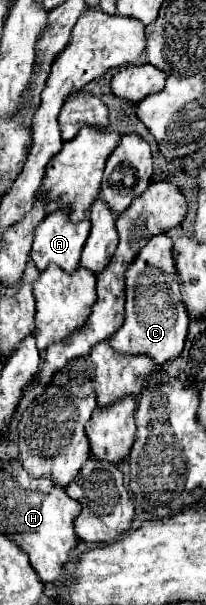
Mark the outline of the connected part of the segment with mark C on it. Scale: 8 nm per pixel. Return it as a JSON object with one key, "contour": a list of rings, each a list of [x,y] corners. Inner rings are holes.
{"contour":[[[156,235],[146,243],[146,247],[126,271],[124,325],[108,339],[108,343],[120,355],[148,355],[158,365],[162,365],[182,353],[188,323],[190,319],[186,307],[182,305],[180,287],[176,283],[172,241],[166,235]]]}

